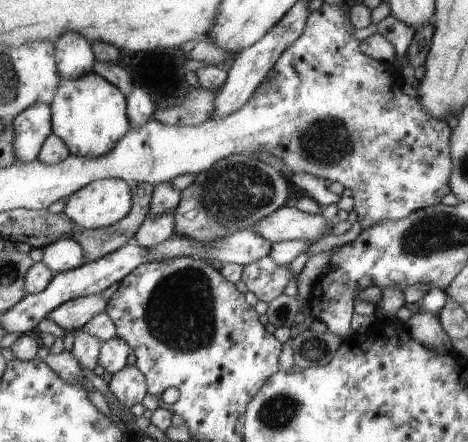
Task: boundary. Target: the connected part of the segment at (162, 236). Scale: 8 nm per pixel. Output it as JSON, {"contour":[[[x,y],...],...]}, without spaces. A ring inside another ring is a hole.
{"contour":[[[166,210],[162,214],[148,216],[133,240],[142,248],[154,248],[156,244],[165,242],[174,233],[174,210]]]}

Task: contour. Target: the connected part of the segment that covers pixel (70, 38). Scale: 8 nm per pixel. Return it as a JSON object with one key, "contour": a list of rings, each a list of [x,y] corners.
{"contour":[[[68,30],[53,44],[61,78],[78,78],[94,71],[94,46],[78,32]]]}

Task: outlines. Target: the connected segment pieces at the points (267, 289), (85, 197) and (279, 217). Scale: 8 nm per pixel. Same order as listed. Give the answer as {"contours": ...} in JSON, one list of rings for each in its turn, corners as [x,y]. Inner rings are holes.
{"contours":[[[[269,255],[244,266],[241,280],[246,284],[248,291],[252,292],[260,301],[270,303],[274,298],[281,296],[293,276],[298,274],[290,270],[290,266],[282,266],[277,264],[274,258]]],[[[121,179],[96,180],[74,192],[62,210],[82,230],[111,226],[132,208],[131,184]]],[[[276,208],[272,215],[264,216],[251,229],[273,243],[290,240],[316,240],[328,235],[334,225],[326,222],[323,214],[304,213],[297,208]]]]}

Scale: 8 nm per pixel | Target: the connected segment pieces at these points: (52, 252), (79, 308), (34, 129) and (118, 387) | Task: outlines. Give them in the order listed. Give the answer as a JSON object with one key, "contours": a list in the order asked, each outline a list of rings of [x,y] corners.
{"contours":[[[[73,239],[58,240],[42,250],[42,261],[55,274],[62,273],[85,264],[86,256],[78,242]]],[[[98,292],[68,300],[55,311],[48,312],[48,316],[45,318],[52,320],[66,332],[74,332],[83,328],[100,312],[104,312],[108,308],[108,304],[110,304],[110,298],[106,299],[102,296],[102,292]]],[[[36,102],[13,120],[14,152],[18,163],[37,160],[40,148],[43,148],[48,136],[53,134],[50,105],[46,102]]],[[[128,365],[112,376],[109,386],[118,402],[130,409],[146,396],[146,380],[136,366]]]]}

